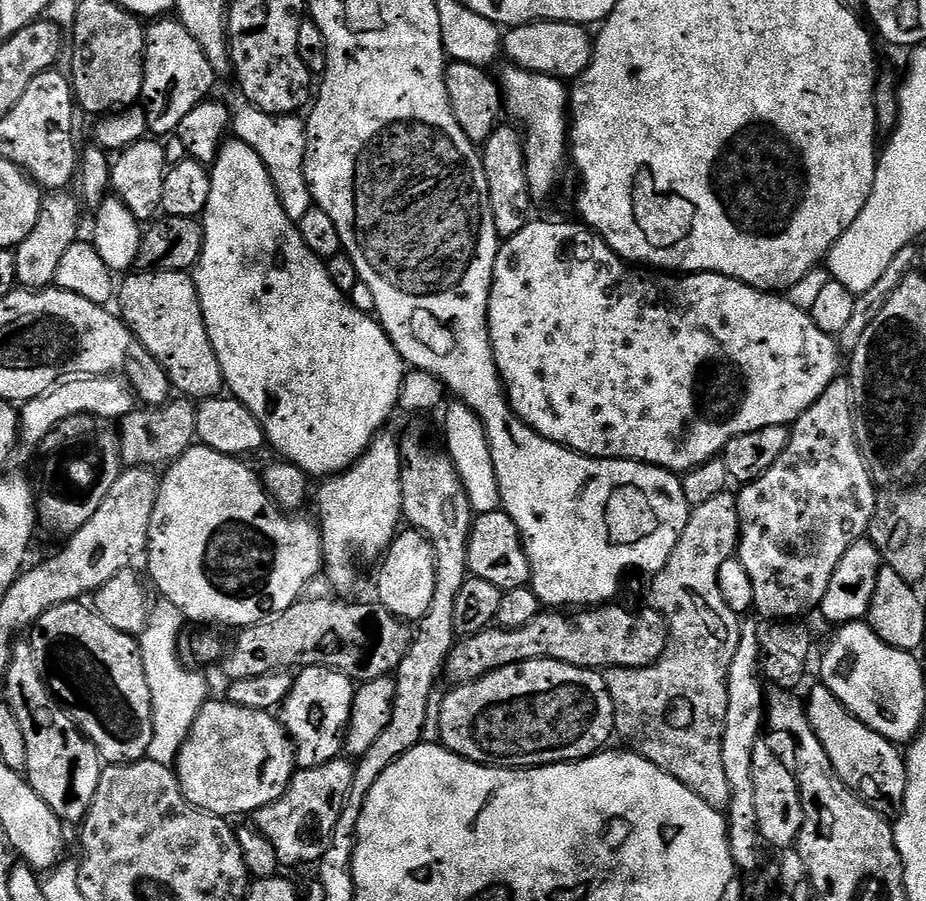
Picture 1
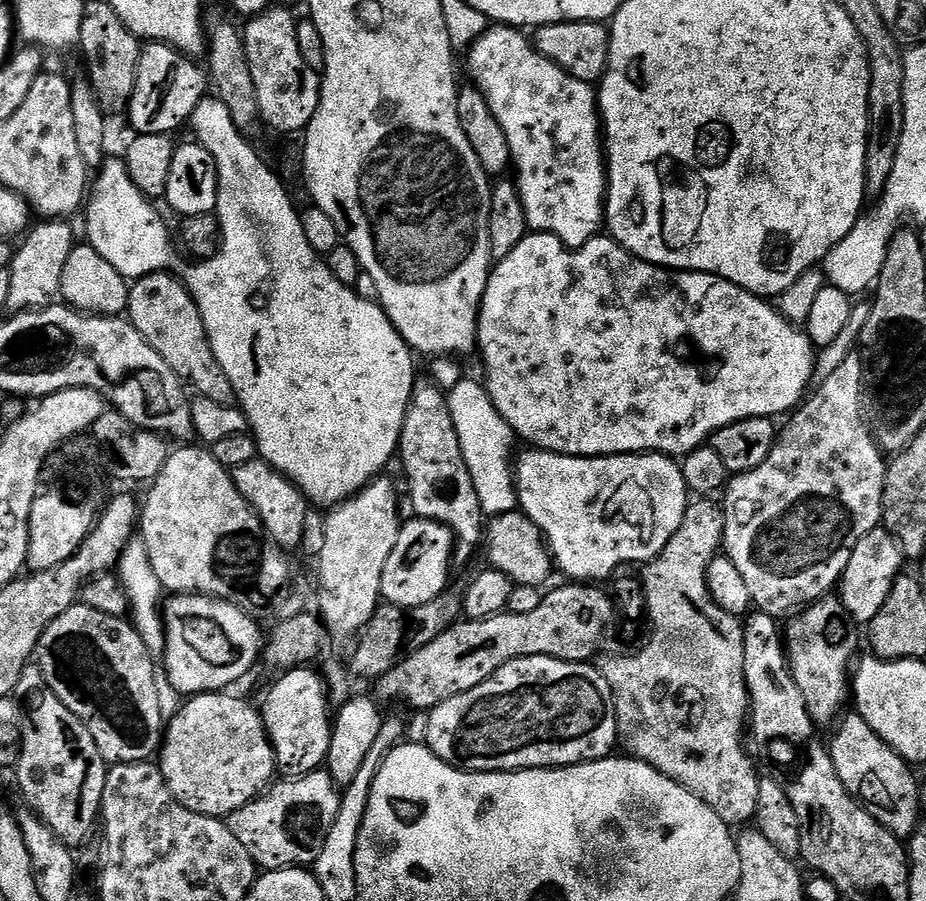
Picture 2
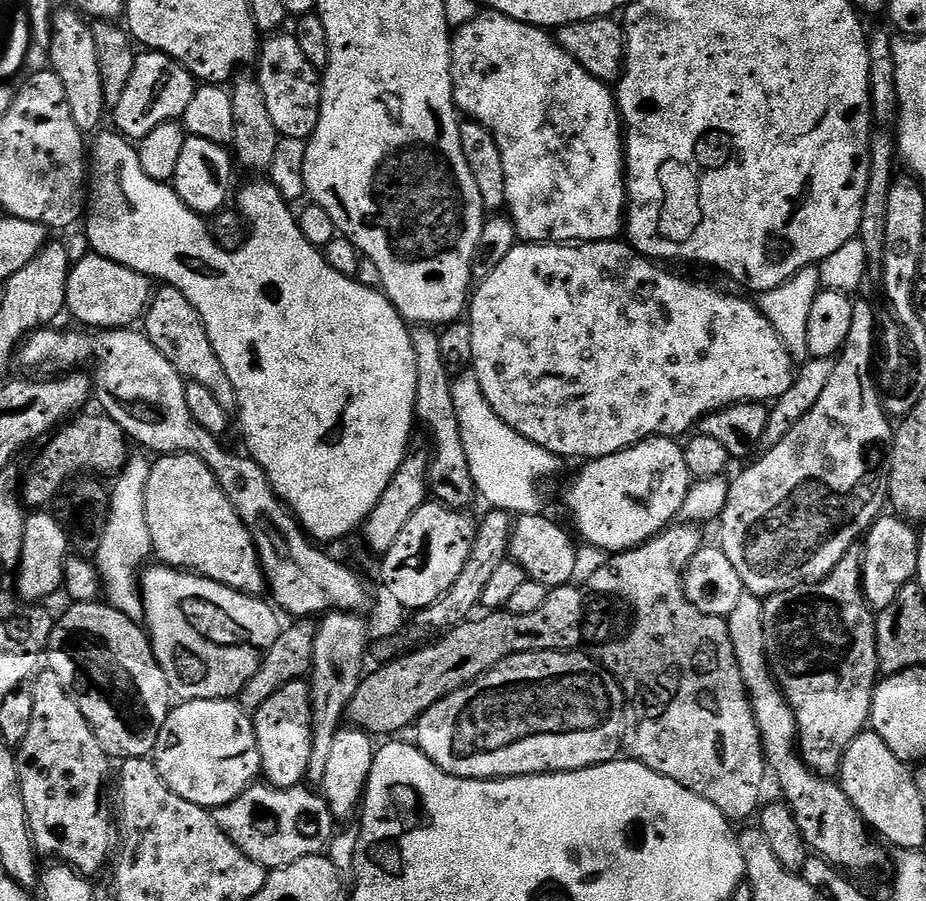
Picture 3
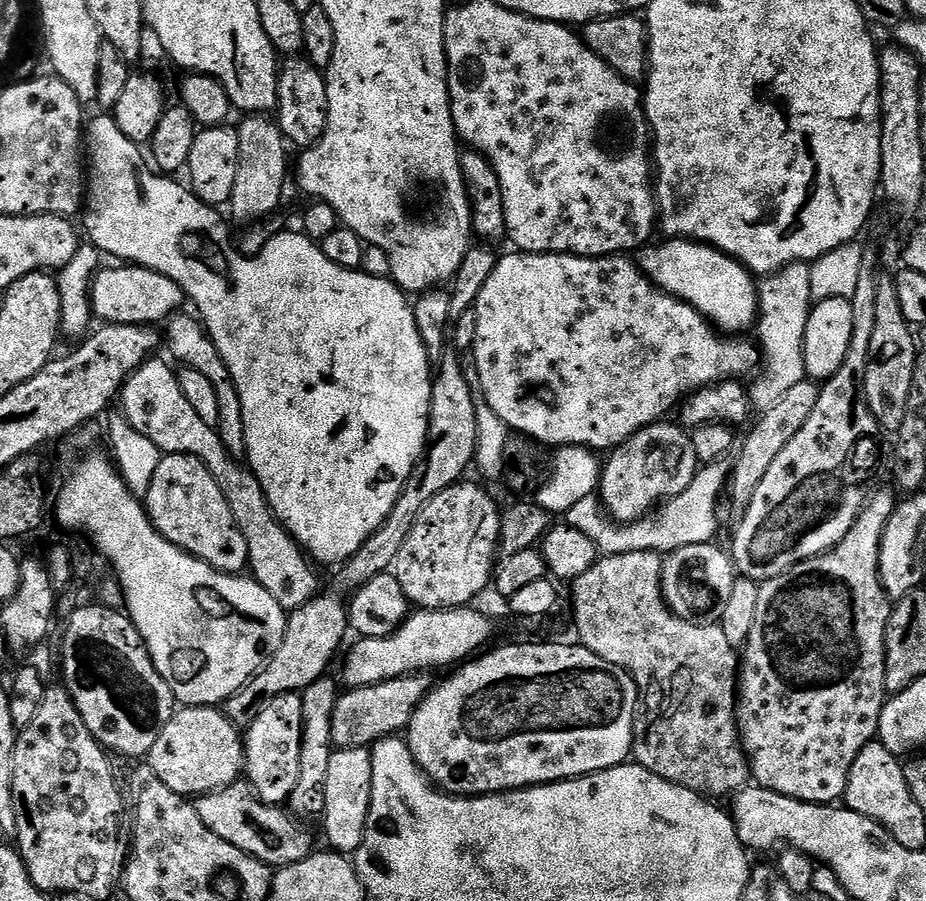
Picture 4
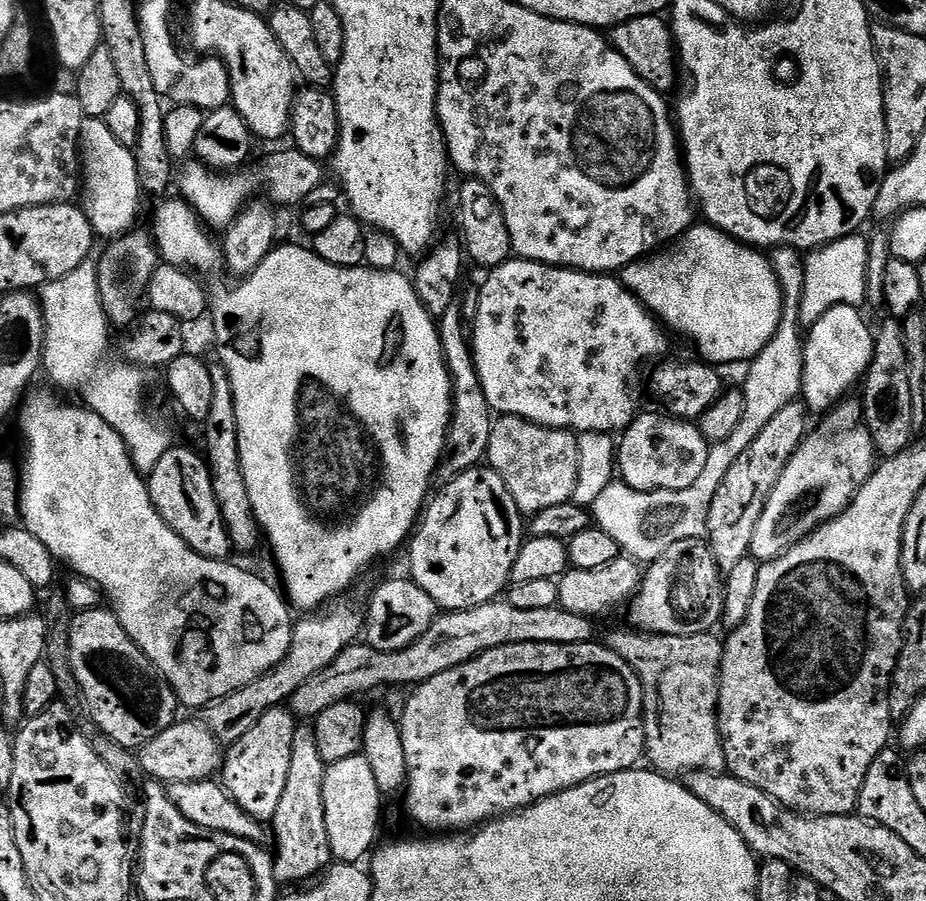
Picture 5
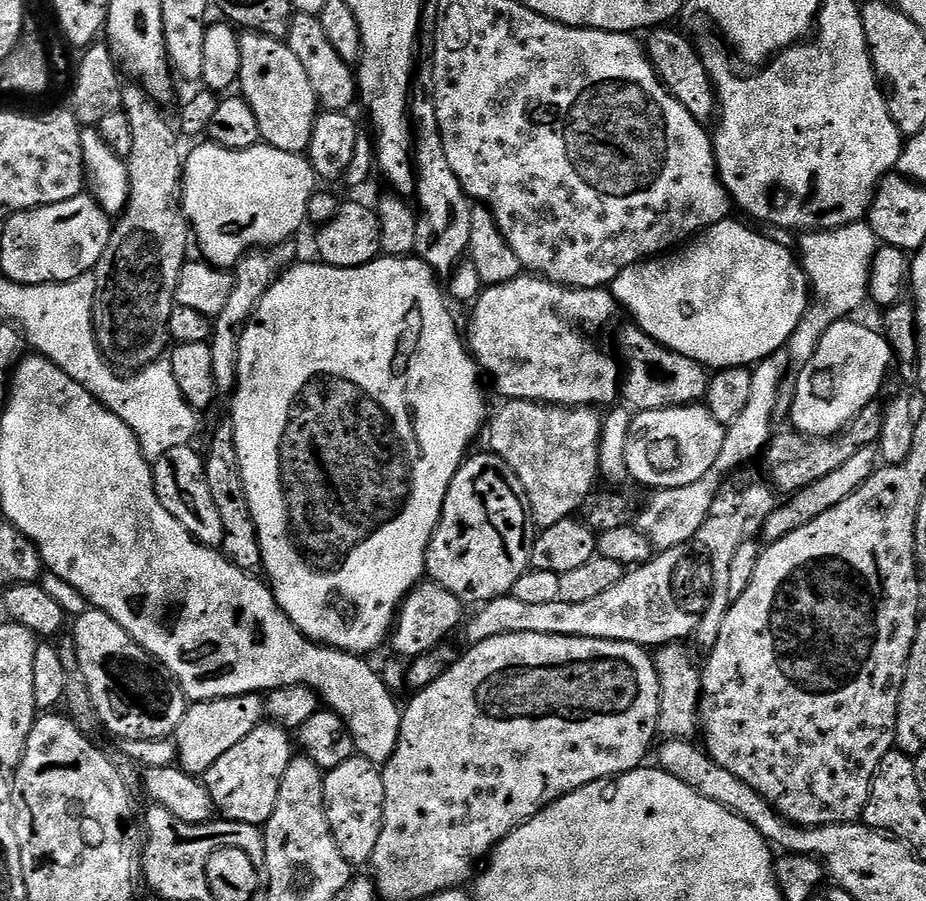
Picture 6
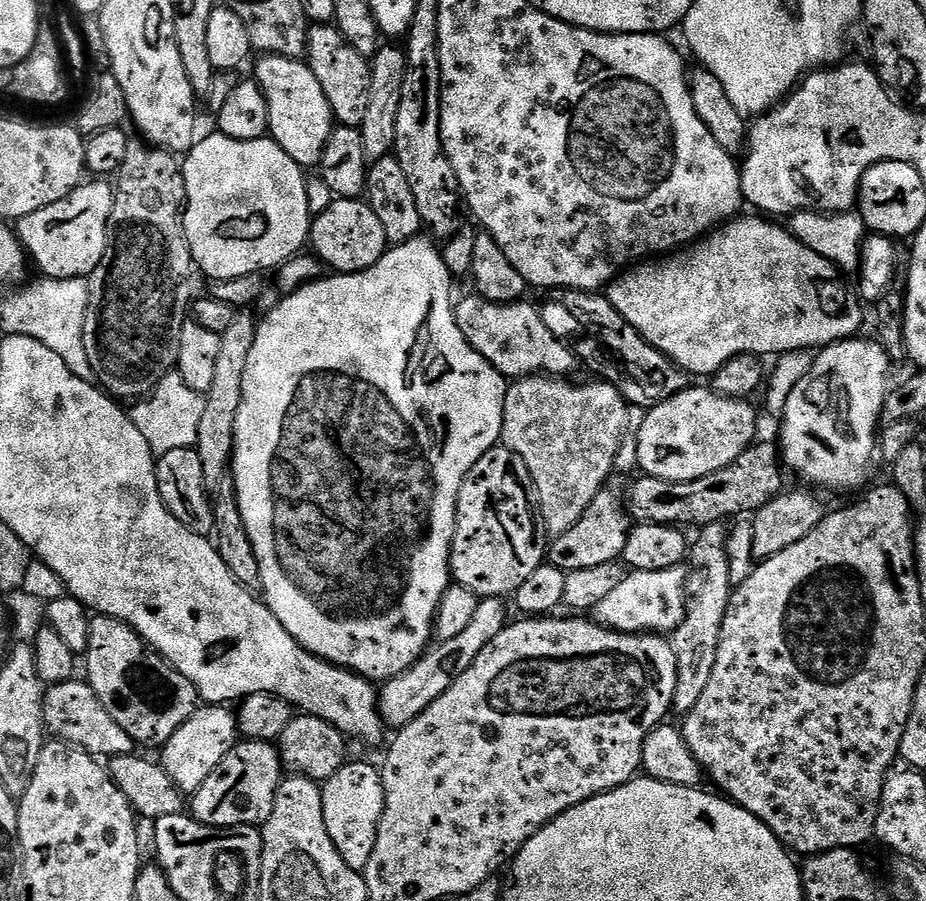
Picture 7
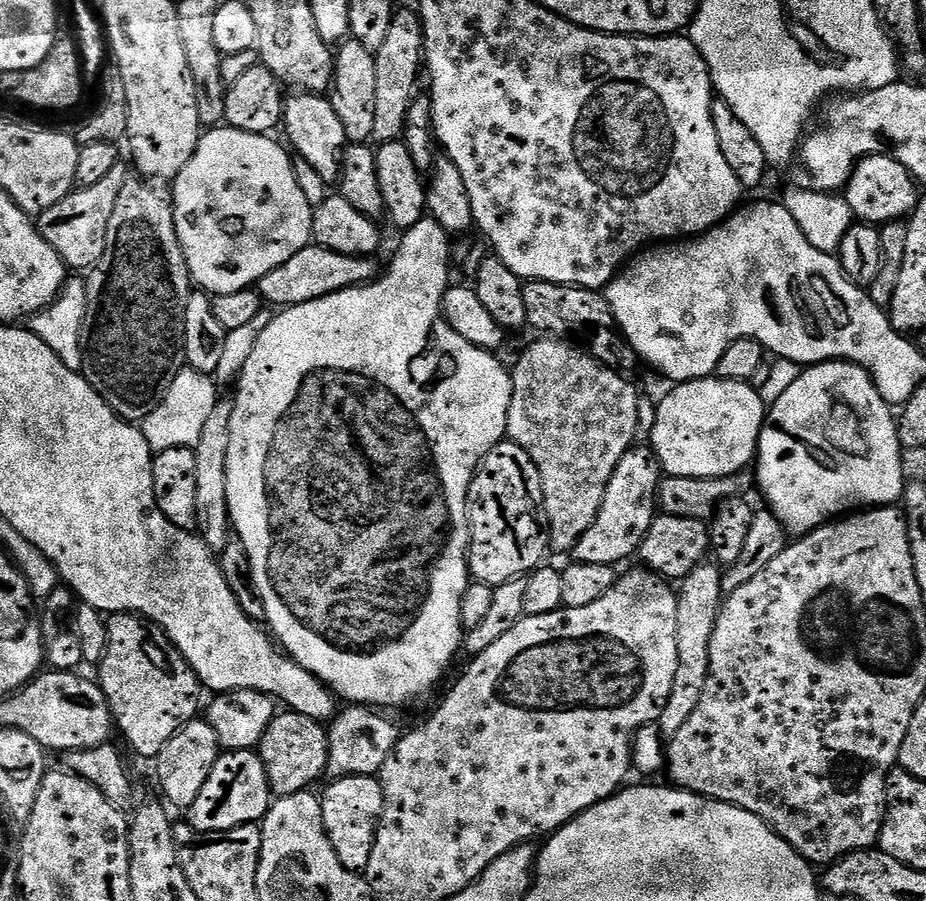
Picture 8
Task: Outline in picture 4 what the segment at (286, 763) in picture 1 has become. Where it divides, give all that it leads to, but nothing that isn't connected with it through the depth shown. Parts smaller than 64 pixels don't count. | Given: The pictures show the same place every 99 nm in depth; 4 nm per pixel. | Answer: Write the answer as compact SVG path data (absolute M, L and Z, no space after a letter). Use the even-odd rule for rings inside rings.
M184 706L177 711L176 715L162 730L162 734L158 734L158 742L154 742L154 746L148 751L146 757L147 767L154 770L154 774L158 774L158 778L162 778L162 782L166 782L166 786L170 786L170 790L174 790L180 796L187 796L195 798L197 796L205 796L208 792L217 792L220 788L225 788L231 784L237 783L241 779L244 770L244 742L242 739L242 732L237 725L231 724L228 717L224 715L223 711L216 706Z

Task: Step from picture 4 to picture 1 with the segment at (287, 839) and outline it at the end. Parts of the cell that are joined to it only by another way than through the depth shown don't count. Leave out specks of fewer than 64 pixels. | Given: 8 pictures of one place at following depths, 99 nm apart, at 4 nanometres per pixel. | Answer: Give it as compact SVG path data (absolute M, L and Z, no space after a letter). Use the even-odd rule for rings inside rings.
M337 758L313 768L300 768L282 798L255 812L254 827L267 838L270 846L274 846L281 865L315 865L324 857L353 782L354 764L348 758Z

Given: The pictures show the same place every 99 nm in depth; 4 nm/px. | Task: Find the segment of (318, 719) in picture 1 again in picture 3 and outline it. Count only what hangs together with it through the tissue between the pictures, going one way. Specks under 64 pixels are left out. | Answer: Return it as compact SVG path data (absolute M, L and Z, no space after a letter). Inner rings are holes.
M291 680L270 694L252 721L258 742L260 771L273 788L299 788L308 780L312 749L312 690L304 680Z

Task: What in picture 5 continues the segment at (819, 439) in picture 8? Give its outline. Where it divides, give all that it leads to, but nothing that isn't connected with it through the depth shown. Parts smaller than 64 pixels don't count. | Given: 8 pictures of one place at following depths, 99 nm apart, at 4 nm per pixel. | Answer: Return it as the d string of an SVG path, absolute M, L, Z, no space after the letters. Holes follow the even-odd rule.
M834 306L807 329L804 341L803 403L813 413L827 413L867 377L876 358L876 337L857 306ZM848 392L848 393L847 393Z

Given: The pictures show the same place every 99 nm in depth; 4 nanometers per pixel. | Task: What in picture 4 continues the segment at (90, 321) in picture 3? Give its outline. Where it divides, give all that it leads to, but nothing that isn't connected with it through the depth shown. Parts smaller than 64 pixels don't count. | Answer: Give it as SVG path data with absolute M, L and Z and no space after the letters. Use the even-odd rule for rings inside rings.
M139 266L101 267L92 279L92 314L106 324L142 324L156 326L177 315L180 303L185 303L184 291L166 274Z

